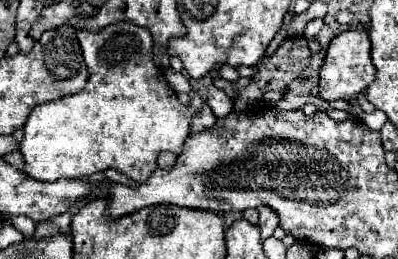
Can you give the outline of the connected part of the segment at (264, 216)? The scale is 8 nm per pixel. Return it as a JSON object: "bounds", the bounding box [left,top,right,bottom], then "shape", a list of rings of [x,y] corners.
{"bounds":[259,206,279,240],"shape":[[[259,206],[259,226],[261,226],[261,240],[269,238],[273,234],[273,230],[277,228],[279,224],[279,216],[275,214],[273,208],[269,206]]]}

